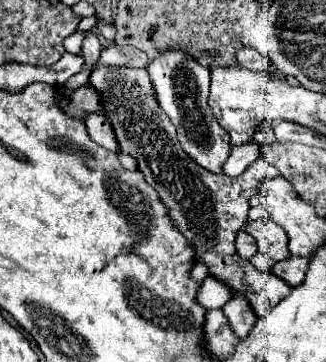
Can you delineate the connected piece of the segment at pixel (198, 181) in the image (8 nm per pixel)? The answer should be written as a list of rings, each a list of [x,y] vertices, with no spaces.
[[[98,67],[92,71],[88,83],[102,95],[106,115],[120,143],[120,151],[138,161],[138,169],[166,205],[172,225],[182,231],[196,249],[196,259],[208,263],[210,275],[228,283],[234,293],[246,295],[258,317],[268,315],[268,311],[272,311],[272,307],[290,293],[290,285],[272,273],[258,271],[248,259],[242,259],[234,249],[234,239],[246,223],[246,213],[250,209],[248,199],[258,193],[262,179],[276,175],[278,171],[262,157],[238,177],[228,177],[224,173],[212,175],[210,171],[192,163],[176,139],[174,125],[156,101],[146,69]]]

